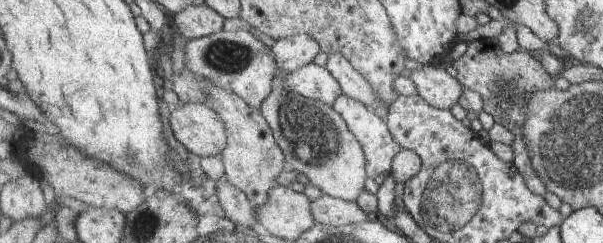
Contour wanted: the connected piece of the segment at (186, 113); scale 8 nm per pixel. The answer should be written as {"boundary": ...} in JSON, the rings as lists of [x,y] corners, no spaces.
{"boundary":[[[205,103],[179,105],[178,109],[173,109],[171,112],[170,122],[171,129],[180,144],[200,158],[221,156],[228,145],[228,133],[226,133],[226,123],[218,111]]]}

